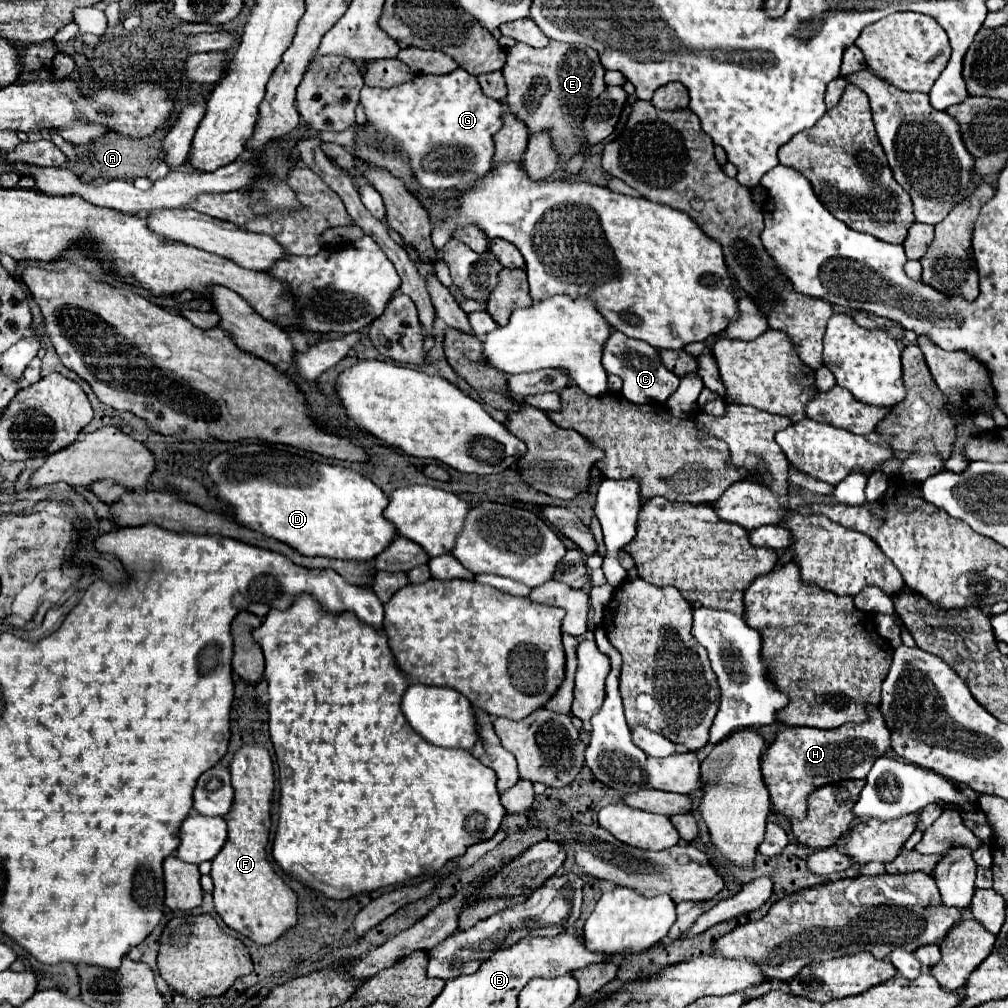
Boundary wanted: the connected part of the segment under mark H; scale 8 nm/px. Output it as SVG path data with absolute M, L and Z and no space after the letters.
M867 704L867 720L861 724L843 724L835 730L787 726L777 734L775 742L765 752L761 770L775 810L787 818L805 818L805 798L813 788L839 780L865 778L873 762L887 752L891 752L891 732L883 720L879 706Z

